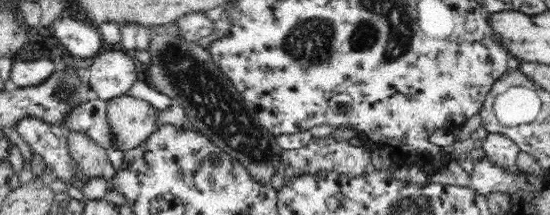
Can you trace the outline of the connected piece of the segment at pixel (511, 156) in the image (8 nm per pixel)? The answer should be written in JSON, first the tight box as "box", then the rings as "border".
{"box":[482,133,520,169],"border":[[[489,133],[482,141],[484,157],[492,164],[504,169],[517,166],[517,155],[520,153],[517,141],[501,133]]]}

